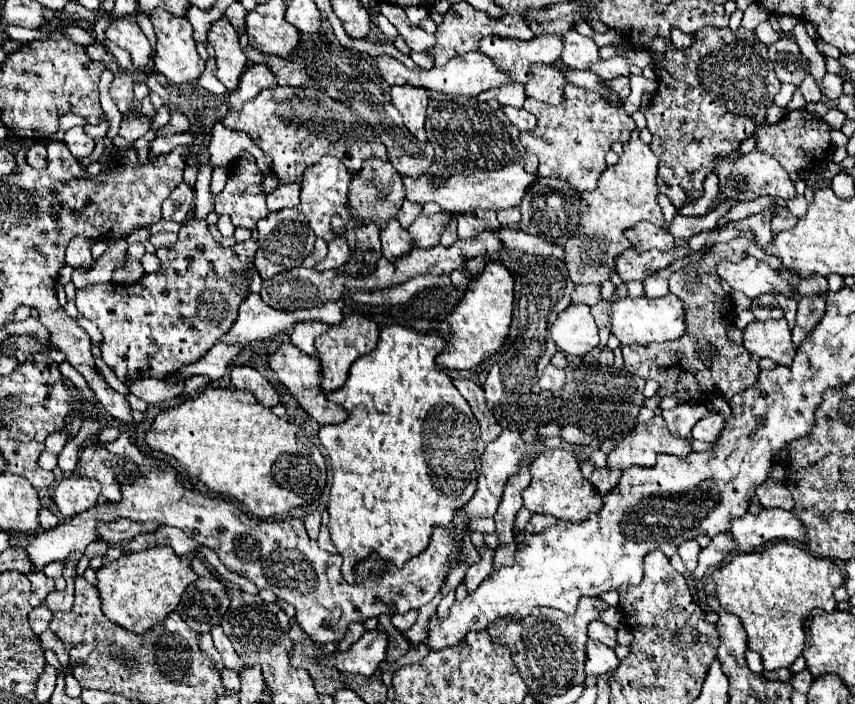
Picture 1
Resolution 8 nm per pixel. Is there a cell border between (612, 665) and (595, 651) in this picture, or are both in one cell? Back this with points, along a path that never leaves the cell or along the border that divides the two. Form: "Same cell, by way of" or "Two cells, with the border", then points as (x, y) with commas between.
Same cell, by way of (605, 656)

